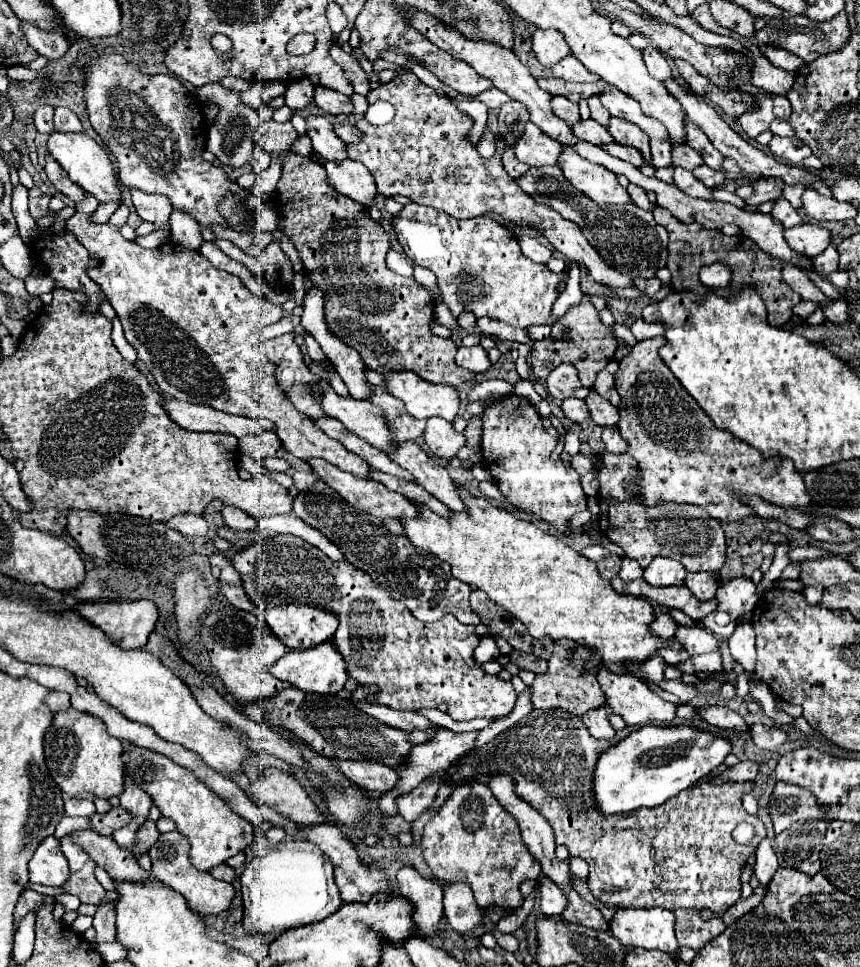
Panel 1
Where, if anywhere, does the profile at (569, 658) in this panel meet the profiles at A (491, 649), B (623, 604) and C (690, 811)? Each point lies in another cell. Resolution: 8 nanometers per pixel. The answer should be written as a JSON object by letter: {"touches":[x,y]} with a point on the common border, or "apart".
{"A":"apart","B":{"touches":[574,642]},"C":{"touches":[558,708]}}

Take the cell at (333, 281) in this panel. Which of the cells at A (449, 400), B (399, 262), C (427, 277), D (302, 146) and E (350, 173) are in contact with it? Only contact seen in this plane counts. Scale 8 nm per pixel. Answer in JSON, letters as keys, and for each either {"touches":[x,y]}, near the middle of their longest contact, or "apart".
{"A":{"touches":[420,377]},"B":{"touches":[393,270]},"C":{"touches":[425,287]},"D":{"touches":[298,154]},"E":{"touches":[340,192]}}

